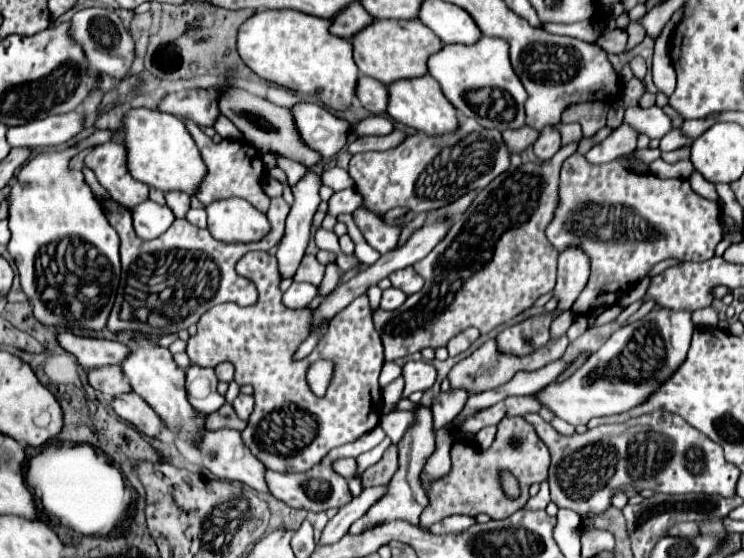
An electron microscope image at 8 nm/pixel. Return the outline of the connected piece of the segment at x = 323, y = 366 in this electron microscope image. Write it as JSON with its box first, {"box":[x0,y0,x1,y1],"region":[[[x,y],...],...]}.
{"box":[309,360,333,396],"region":[[[317,360],[315,364],[311,364],[311,368],[309,368],[309,386],[317,396],[325,396],[331,374],[333,374],[333,364],[331,362]]]}

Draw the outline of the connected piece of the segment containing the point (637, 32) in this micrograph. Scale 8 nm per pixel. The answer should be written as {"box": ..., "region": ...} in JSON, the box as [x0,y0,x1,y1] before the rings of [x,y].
{"box":[627,24,645,48],"region":[[[629,24],[629,44],[627,44],[627,48],[633,48],[635,44],[639,44],[641,40],[643,40],[643,36],[645,36],[645,30],[643,30],[643,26],[639,26],[639,24]]]}

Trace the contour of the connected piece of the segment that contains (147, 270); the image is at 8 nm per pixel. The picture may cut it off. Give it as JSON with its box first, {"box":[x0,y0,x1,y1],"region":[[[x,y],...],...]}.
{"box":[99,198,289,336],"region":[[[111,198],[99,200],[109,224],[117,230],[121,238],[121,284],[117,290],[115,306],[111,310],[107,328],[117,334],[123,330],[141,332],[149,336],[161,336],[169,332],[179,332],[197,322],[201,314],[223,302],[235,302],[239,306],[257,304],[257,288],[249,278],[235,272],[237,260],[249,250],[269,250],[281,238],[285,230],[285,218],[289,206],[283,198],[273,198],[267,210],[267,220],[271,230],[263,240],[253,244],[227,244],[215,240],[207,228],[197,228],[187,220],[175,220],[171,228],[155,240],[141,240],[135,236],[131,226],[129,208],[117,204]]]}

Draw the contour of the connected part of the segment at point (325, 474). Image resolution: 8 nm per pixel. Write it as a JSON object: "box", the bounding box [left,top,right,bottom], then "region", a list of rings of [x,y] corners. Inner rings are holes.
{"box":[265,448,353,512],"region":[[[333,448],[321,464],[317,464],[315,468],[311,468],[309,472],[305,474],[279,474],[279,472],[273,472],[273,470],[267,470],[265,478],[267,478],[267,484],[269,484],[269,490],[271,494],[285,502],[287,506],[291,508],[297,508],[297,510],[307,510],[307,512],[325,512],[329,508],[341,508],[345,506],[353,496],[351,496],[351,490],[347,486],[347,480],[343,476],[337,476],[337,472],[333,472],[333,462],[337,460],[337,448]]]}

